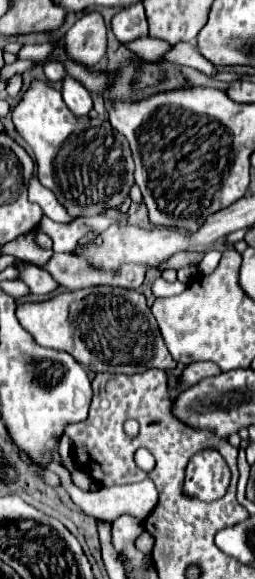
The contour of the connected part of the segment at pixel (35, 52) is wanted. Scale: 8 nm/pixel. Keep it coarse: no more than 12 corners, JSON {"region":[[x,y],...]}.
{"region":[[51,42],[24,45],[18,59],[43,61],[55,45]]}

